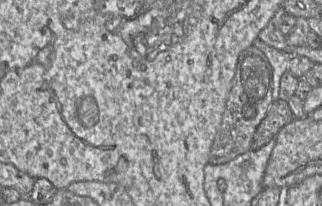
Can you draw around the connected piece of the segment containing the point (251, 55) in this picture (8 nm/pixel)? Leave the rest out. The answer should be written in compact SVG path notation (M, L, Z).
M256 39L238 57L226 108L211 146L209 164L225 164L251 150L254 133L266 116L272 102L271 64L265 54L265 46Z

